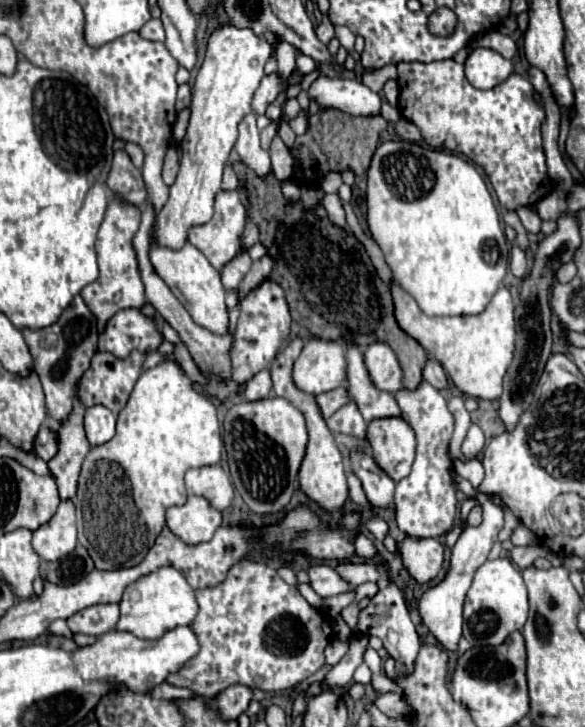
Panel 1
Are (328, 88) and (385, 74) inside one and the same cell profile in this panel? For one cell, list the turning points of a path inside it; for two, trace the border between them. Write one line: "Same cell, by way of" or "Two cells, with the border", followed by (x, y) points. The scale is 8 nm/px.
Two cells, with the border (360, 78), (362, 82), (365, 83), (365, 85), (367, 85), (367, 87), (370, 87), (373, 91), (376, 91), (377, 93), (380, 93), (382, 95)

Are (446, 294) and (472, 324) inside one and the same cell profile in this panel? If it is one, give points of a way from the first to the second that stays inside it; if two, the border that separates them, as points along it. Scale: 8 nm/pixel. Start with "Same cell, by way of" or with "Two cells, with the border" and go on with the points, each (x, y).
Two cells, with the border (394, 282), (397, 282), (407, 291), (417, 301), (419, 307), (430, 316), (478, 315), (489, 305), (495, 293), (500, 289), (500, 286), (504, 285)

